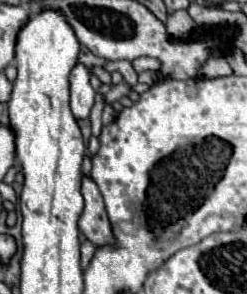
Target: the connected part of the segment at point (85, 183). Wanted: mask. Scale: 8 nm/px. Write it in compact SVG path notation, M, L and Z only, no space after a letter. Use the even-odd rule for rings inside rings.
M82 177L80 193L84 197L84 211L78 219L80 231L86 235L88 241L92 241L96 247L104 243L112 243L112 229L106 219L106 209L102 203L102 195L98 191L98 185L90 177Z

